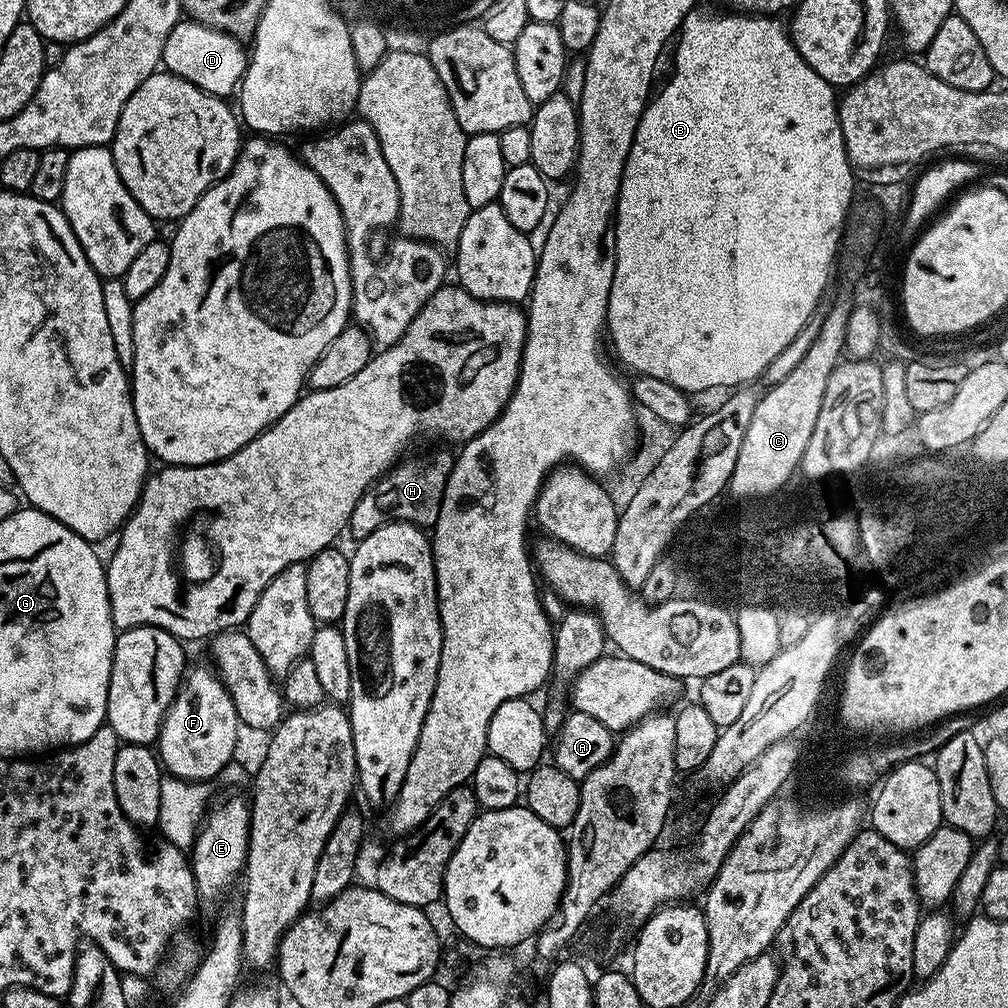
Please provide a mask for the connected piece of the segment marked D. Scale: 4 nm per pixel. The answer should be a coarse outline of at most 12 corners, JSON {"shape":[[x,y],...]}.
{"shape":[[181,18],[162,64],[215,96],[239,89],[250,59],[235,36]]}

